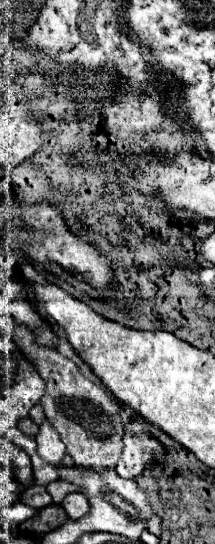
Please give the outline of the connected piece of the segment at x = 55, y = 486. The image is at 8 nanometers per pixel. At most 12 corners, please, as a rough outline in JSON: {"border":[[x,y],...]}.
{"border":[[64,480],[50,482],[48,494],[60,504],[68,492],[78,492],[76,486]]}

